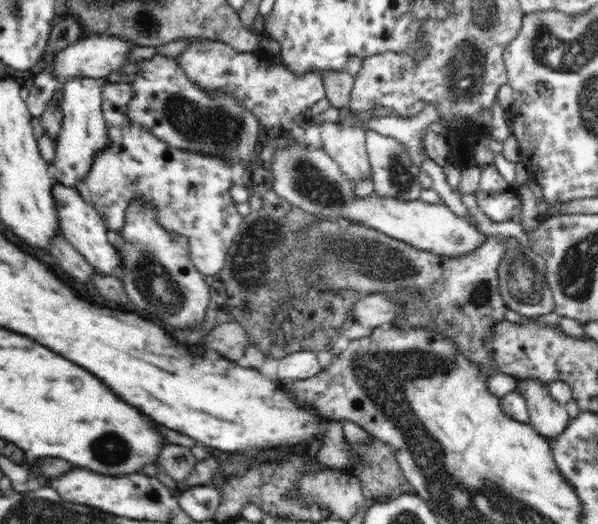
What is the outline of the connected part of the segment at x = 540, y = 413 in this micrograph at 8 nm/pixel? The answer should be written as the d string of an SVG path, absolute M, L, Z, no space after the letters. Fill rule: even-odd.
M517 378L517 392L525 398L532 428L547 442L556 439L570 421L563 405L552 399L548 384L538 378Z

